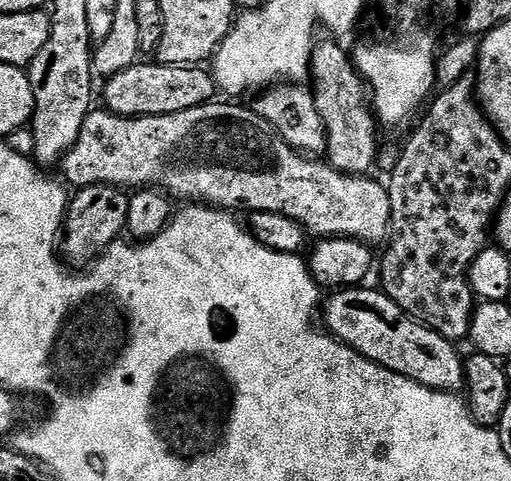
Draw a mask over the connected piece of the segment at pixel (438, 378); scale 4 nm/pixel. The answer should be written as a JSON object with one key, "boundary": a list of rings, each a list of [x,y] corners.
{"boundary":[[[344,286],[332,297],[325,299],[322,304],[322,324],[331,335],[341,340],[347,348],[352,348],[358,354],[362,354],[370,362],[382,366],[386,370],[394,370],[406,378],[410,378],[416,384],[427,388],[433,388],[439,392],[459,393],[465,387],[464,366],[466,361],[458,356],[453,341],[442,338],[434,330],[430,330],[425,324],[407,316],[397,304],[391,300],[379,287],[373,286]]]}

